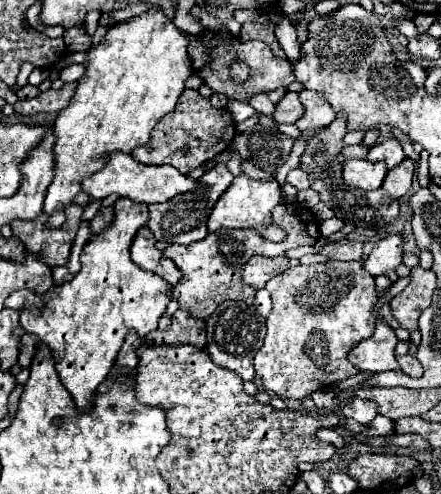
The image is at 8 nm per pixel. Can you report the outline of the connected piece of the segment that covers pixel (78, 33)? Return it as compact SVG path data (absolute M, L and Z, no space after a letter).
M83 26L67 28L67 30L63 32L63 40L65 40L69 52L83 52L83 50L89 50L91 44L93 44L91 36L87 36L87 32L85 32Z

